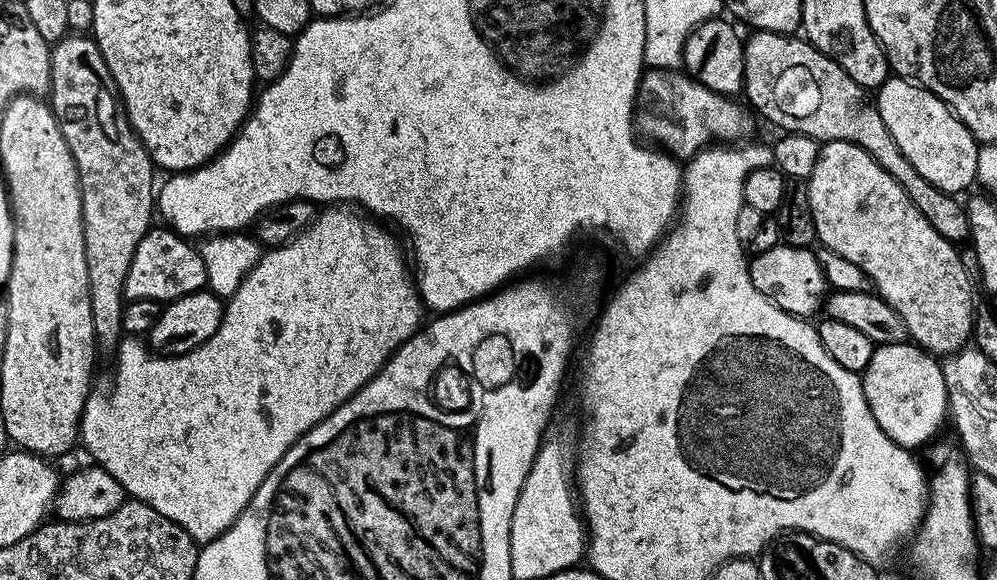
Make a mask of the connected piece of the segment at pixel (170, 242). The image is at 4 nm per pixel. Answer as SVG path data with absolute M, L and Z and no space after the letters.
M153 226L149 228L148 233L138 242L138 250L134 250L134 262L130 262L130 274L126 274L126 286L124 295L128 300L137 300L138 298L154 298L161 302L177 300L191 292L201 291L207 285L206 266L202 262L199 251L192 248L187 239L181 236L179 232L171 227Z

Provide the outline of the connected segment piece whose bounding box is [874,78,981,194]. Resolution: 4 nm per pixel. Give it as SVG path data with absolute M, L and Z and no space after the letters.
M903 78L885 80L884 85L875 93L874 99L882 114L882 122L886 122L886 130L894 134L894 142L898 142L902 154L906 154L906 158L914 162L914 170L918 170L918 174L922 174L926 182L938 186L938 190L953 194L961 194L960 192L964 191L967 193L967 188L977 183L976 171L981 145L974 139L971 130L952 113L952 109L944 100L937 98L929 88L923 88L920 84Z

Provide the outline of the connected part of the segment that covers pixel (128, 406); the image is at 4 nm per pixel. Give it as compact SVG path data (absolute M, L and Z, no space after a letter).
M344 206L325 207L317 215L316 221L303 232L299 232L293 240L289 240L280 248L268 248L261 255L260 261L252 267L250 274L246 274L242 286L238 286L235 294L227 297L222 326L218 326L215 334L194 350L181 356L157 356L150 354L149 349L139 339L121 339L114 353L116 381L112 384L112 393L93 391L84 407L78 437L82 448L84 444L85 450L96 459L93 461L99 467L105 468L124 487L125 493L131 499L154 506L158 514L182 526L182 530L186 530L186 534L190 534L193 540L207 542L221 536L240 517L244 507L252 501L252 495L256 493L258 486L262 486L272 467L284 457L289 446L299 436L308 433L318 422L322 422L339 404L345 404L362 385L374 379L380 367L415 332L421 331L426 309L410 275L405 249L402 244L400 249L399 242L383 227L387 228L383 223L359 211L349 210Z

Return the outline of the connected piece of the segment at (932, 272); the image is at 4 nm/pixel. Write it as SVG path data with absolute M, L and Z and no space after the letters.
M837 140L821 143L818 162L806 183L817 241L834 250L834 254L842 254L842 258L854 262L854 266L866 270L876 295L896 311L902 322L906 322L909 337L925 352L940 358L947 358L965 347L972 334L974 319L968 272L956 253L957 245L942 238L942 234L922 218L918 206L906 198L906 190L902 190L902 186L898 186L898 182L894 182L894 178L890 178L890 174L886 174L886 170L882 170L866 150Z

